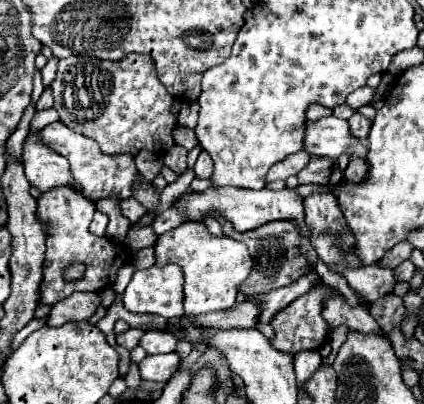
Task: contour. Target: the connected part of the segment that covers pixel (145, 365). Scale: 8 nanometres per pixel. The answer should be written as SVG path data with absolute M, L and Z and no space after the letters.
M169 352L169 354L157 354L157 356L147 356L145 360L139 362L141 368L141 378L143 380L153 380L153 382L169 382L169 378L177 372L179 368L179 354Z

